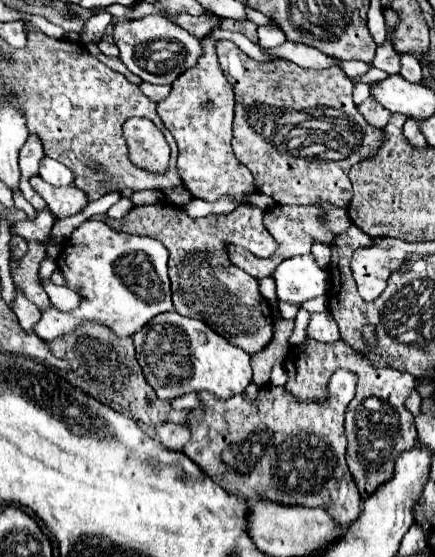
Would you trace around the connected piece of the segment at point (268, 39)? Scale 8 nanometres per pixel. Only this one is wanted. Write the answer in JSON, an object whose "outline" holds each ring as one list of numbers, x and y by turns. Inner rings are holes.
{"outline":[[258,26,258,40,262,48,274,48,286,42,286,36,278,26]]}

